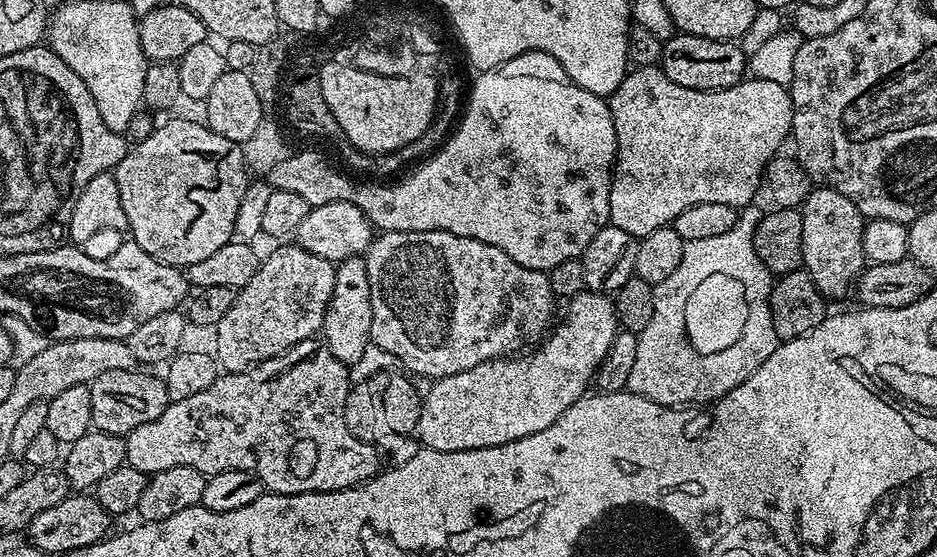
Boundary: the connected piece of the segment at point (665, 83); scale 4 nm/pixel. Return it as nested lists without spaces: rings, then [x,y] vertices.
[[[658,66],[650,68],[633,67],[625,76],[624,81],[607,97],[608,109],[614,118],[614,134],[616,135],[616,166],[612,169],[612,185],[610,186],[610,214],[609,221],[618,226],[618,230],[626,230],[626,234],[643,238],[659,228],[671,225],[682,214],[682,210],[690,210],[690,206],[698,206],[702,202],[722,202],[722,206],[740,210],[751,205],[756,196],[756,191],[761,191],[762,177],[765,175],[768,163],[775,160],[784,139],[789,139],[792,130],[792,93],[787,87],[778,82],[766,82],[755,78],[745,78],[739,84],[703,92],[686,86],[678,86],[678,82],[670,82],[666,74]]]

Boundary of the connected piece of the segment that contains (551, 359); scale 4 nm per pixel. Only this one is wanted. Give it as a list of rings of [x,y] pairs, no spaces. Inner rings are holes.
[[[585,290],[579,292],[578,295],[567,301],[566,308],[568,308],[568,313],[565,314],[564,321],[562,321],[560,325],[557,323],[555,327],[551,329],[550,335],[535,349],[535,351],[533,351],[537,352],[534,353],[529,360],[516,360],[520,358],[487,360],[478,366],[470,366],[470,370],[462,370],[462,374],[450,374],[446,378],[435,381],[435,383],[431,385],[428,394],[423,397],[420,425],[418,427],[418,435],[420,434],[421,440],[419,443],[425,448],[433,448],[434,450],[442,450],[443,452],[461,452],[467,448],[502,446],[506,442],[514,442],[518,438],[526,438],[530,434],[538,434],[538,430],[546,430],[546,426],[550,426],[555,422],[556,419],[567,410],[567,408],[574,406],[574,402],[578,402],[582,399],[589,391],[595,374],[600,369],[600,363],[606,358],[606,354],[610,350],[610,346],[616,337],[618,331],[618,325],[616,323],[616,305],[611,295]]]

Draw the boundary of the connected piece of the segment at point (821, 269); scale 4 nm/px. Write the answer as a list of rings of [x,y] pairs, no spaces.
[[[823,186],[813,187],[810,195],[800,205],[802,218],[802,265],[803,271],[812,277],[813,282],[825,298],[844,296],[853,291],[854,281],[866,267],[862,250],[862,234],[866,217],[838,190]]]

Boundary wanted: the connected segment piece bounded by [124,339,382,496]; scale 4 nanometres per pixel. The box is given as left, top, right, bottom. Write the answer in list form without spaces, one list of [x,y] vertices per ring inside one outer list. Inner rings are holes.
[[[315,339],[298,342],[293,348],[288,348],[282,354],[261,364],[256,364],[253,368],[247,368],[245,372],[221,374],[214,382],[214,386],[209,386],[207,390],[201,390],[190,398],[169,402],[166,410],[162,410],[162,414],[158,414],[158,418],[154,418],[154,422],[146,422],[143,426],[138,426],[138,430],[134,430],[130,435],[124,437],[126,462],[130,466],[134,466],[134,470],[142,470],[149,474],[170,470],[170,466],[194,466],[194,470],[204,473],[207,477],[226,470],[246,470],[254,473],[268,492],[276,492],[280,496],[293,496],[299,492],[337,492],[343,488],[356,488],[360,484],[374,479],[381,471],[382,465],[380,465],[380,456],[376,453],[377,445],[360,441],[347,429],[344,407],[350,389],[348,370],[349,365],[338,362],[338,358],[334,358],[334,354],[325,348],[323,343],[317,342]]]

